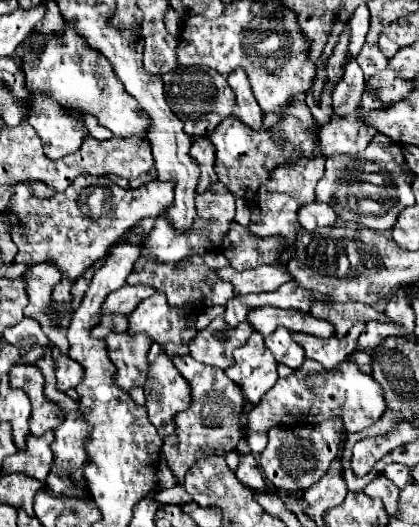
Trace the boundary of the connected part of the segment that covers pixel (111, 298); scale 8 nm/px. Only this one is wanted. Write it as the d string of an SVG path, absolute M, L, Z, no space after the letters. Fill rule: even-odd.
M124 284L124 288L118 288L116 292L110 292L106 302L102 304L102 314L108 312L124 312L130 314L142 300L146 300L148 296L152 296L156 290L148 284Z

